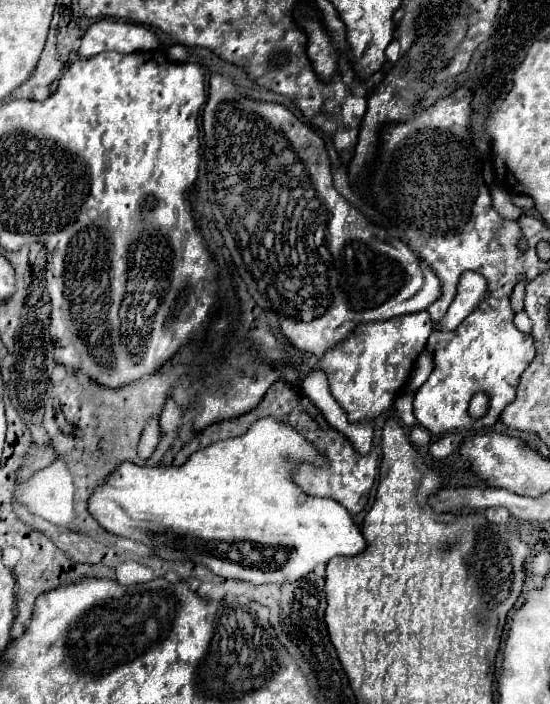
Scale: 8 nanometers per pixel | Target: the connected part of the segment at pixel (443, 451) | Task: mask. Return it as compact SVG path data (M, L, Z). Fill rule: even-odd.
M446 434L433 442L429 447L429 454L435 459L444 459L458 448L454 448L454 434Z

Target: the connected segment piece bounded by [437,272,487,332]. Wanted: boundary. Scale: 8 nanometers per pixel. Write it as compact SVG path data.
M465 272L459 280L459 290L457 296L453 300L453 304L449 306L447 314L443 316L443 320L439 322L439 330L455 330L473 310L475 306L487 296L487 286L485 286L485 278L477 272Z

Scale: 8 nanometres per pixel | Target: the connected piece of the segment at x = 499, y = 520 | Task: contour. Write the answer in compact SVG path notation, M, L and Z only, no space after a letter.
M491 508L491 510L485 510L485 518L491 524L505 524L509 518L509 512L503 508Z

